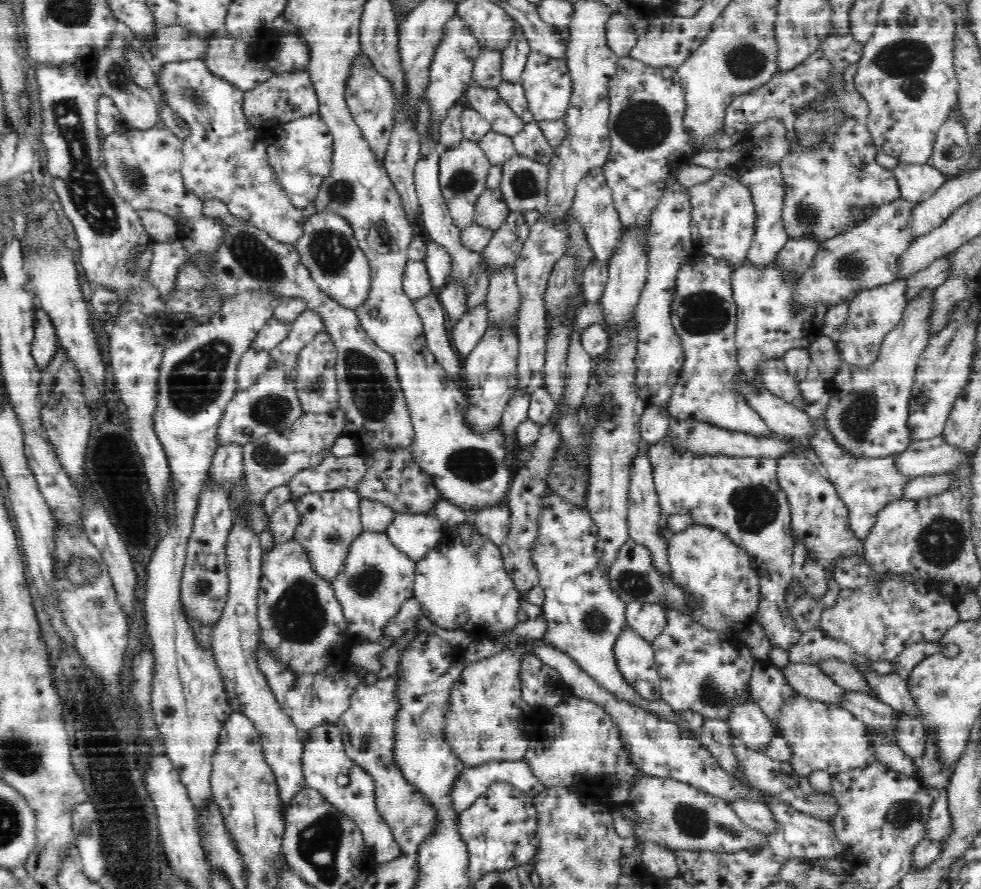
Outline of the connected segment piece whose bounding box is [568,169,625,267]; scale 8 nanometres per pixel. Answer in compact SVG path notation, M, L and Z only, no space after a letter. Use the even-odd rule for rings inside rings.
M592 169L584 176L584 180L578 185L575 201L568 214L576 215L580 223L586 227L586 235L588 235L588 241L592 245L598 263L610 266L622 248L625 230L621 225L619 214L611 197L611 190L607 187L601 169Z

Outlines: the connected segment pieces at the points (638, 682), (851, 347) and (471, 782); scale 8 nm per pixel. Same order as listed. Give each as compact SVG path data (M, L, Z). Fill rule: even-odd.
M628 628L616 642L615 655L624 678L640 695L660 697L661 678L651 643Z
M901 278L874 290L864 290L856 295L854 300L847 304L844 328L836 335L835 346L842 364L856 369L870 369L874 366L880 360L888 334L902 322L910 300L908 278Z
M520 760L520 762L488 762L488 764L482 764L482 766L476 766L474 769L464 768L461 770L461 774L457 775L445 796L447 802L449 802L449 810L459 816L465 810L468 810L478 798L483 797L494 785L510 785L518 792L533 798L544 790L543 785L538 784L523 760Z

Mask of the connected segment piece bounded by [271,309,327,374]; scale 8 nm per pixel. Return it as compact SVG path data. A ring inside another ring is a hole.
M306 309L292 321L290 336L271 351L272 360L282 361L295 374L295 360L300 349L320 334L327 334L327 321L318 309Z

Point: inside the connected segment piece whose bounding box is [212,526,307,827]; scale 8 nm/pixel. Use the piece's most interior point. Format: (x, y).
(235, 647)

